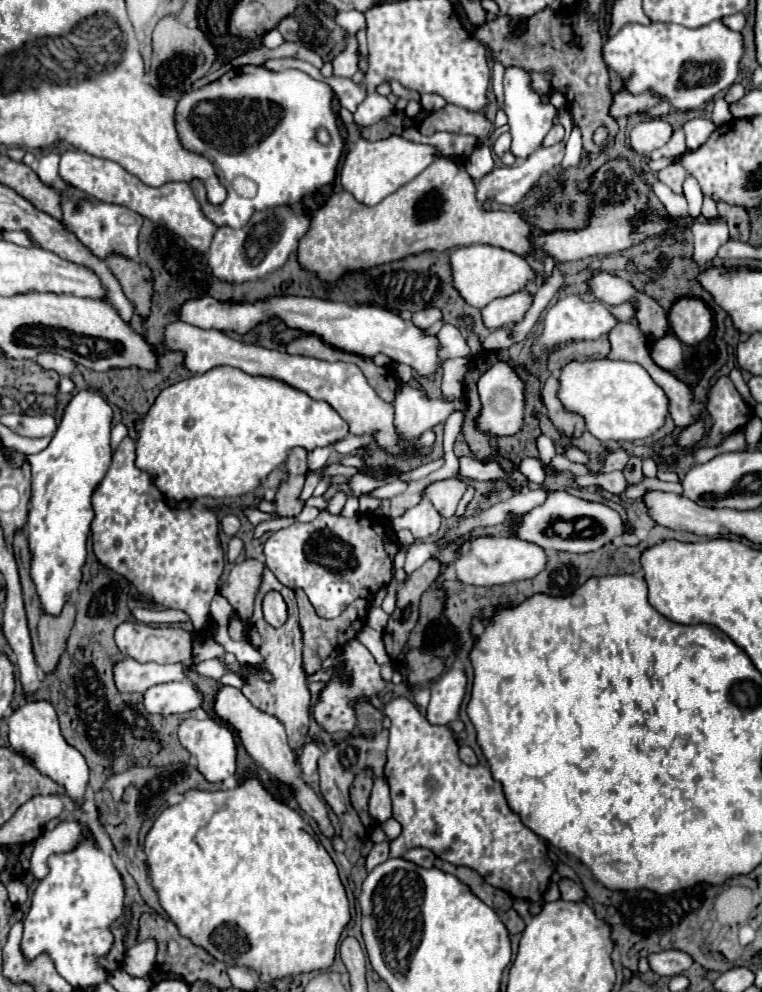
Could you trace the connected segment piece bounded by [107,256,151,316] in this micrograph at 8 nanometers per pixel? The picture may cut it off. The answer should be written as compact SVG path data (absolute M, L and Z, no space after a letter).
M109 256L107 264L111 266L113 274L123 286L123 292L127 298L135 304L135 310L141 316L149 314L151 304L151 282L149 282L149 270L143 264L135 264L121 256Z

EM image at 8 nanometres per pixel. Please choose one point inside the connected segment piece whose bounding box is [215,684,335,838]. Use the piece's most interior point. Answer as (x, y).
(264, 738)

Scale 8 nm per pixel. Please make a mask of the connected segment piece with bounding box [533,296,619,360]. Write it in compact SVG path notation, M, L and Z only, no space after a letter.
M579 296L559 298L557 304L547 312L547 316L543 320L543 334L533 344L533 358L535 360L545 358L553 350L555 344L565 344L569 340L595 340L601 334L607 334L617 324L619 324L619 320L611 314L609 306L605 306L599 300L585 302L585 300L579 300Z

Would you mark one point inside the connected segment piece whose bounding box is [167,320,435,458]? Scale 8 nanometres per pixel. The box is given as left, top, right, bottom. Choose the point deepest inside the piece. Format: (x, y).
(342, 385)

